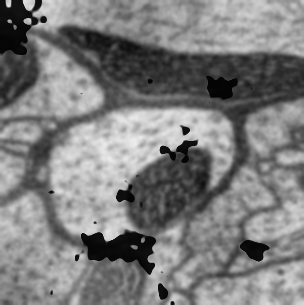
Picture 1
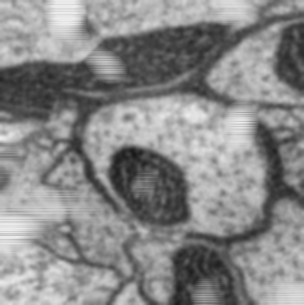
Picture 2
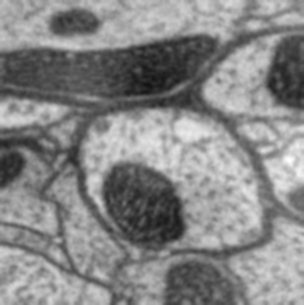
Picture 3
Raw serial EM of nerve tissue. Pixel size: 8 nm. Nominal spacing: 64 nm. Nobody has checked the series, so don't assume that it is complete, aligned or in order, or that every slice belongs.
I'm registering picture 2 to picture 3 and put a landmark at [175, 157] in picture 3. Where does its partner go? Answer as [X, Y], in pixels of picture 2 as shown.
[183, 143]

